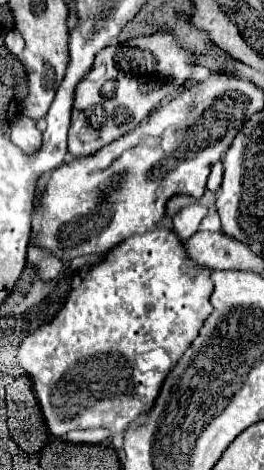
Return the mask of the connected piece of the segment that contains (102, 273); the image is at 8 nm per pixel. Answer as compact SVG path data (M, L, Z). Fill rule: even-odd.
M163 225L141 235L131 235L129 239L107 251L99 263L81 271L71 271L71 291L59 315L51 323L27 335L17 349L19 363L23 371L33 379L33 389L41 405L45 423L55 437L63 437L73 429L91 427L105 427L111 433L125 433L125 429L133 419L137 419L137 415L153 407L165 373L141 373L137 369L133 357L133 329L137 329L139 333L139 343L141 333L145 333L147 351L157 347L169 347L171 351L173 343L169 357L175 363L175 359L179 359L197 337L197 331L193 329L201 329L203 321L213 311L209 303L213 281L209 275L211 271L207 267L201 267L199 263L193 263L177 235Z

